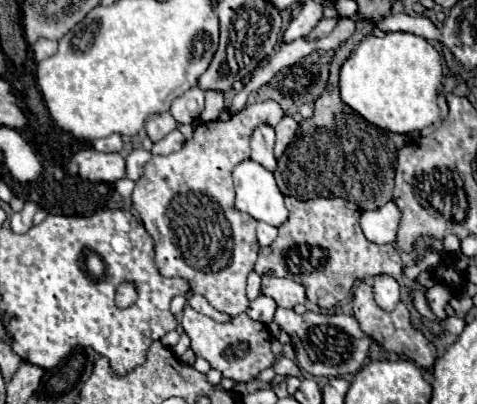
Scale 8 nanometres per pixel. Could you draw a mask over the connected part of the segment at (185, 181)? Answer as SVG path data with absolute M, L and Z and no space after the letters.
M268 99L254 105L246 105L238 115L228 121L200 123L194 129L194 139L166 157L152 157L144 167L144 175L136 181L132 191L132 205L142 217L142 225L154 239L154 261L162 277L180 277L188 281L190 291L208 299L208 303L232 317L246 312L246 277L254 269L260 245L256 239L256 221L248 213L234 209L234 183L232 169L250 157L250 137L258 125L276 127L284 117L282 107Z

